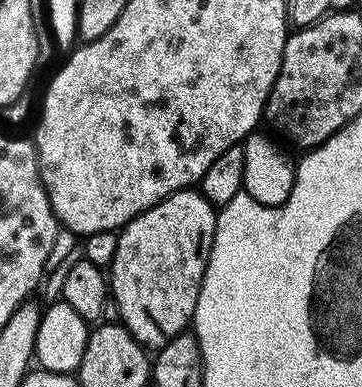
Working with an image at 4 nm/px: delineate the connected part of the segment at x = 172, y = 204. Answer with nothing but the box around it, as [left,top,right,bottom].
[108,189,217,349]

